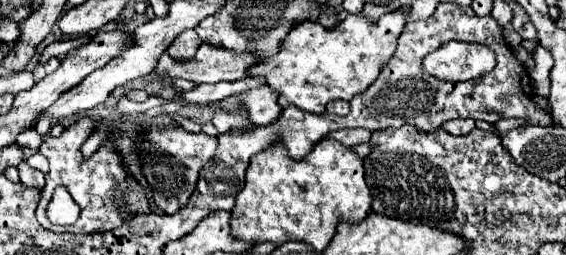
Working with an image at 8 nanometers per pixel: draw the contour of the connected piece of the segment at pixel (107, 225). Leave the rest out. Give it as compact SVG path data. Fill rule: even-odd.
M79 117L73 125L69 125L59 137L47 135L43 145L39 147L39 153L43 153L49 161L49 173L47 173L47 185L41 191L41 199L37 205L37 221L41 227L53 231L53 233L105 233L115 227L121 227L131 215L147 215L151 213L149 201L145 195L145 189L139 185L139 181L127 173L123 155L117 151L113 141L107 141L101 145L91 157L83 157L81 145L87 141L87 137L93 133L95 123L91 117ZM61 185L65 187L75 203L81 207L81 215L75 225L71 227L57 227L49 223L45 209L53 195L53 189Z

